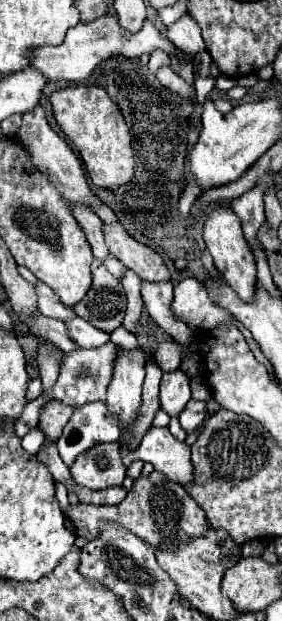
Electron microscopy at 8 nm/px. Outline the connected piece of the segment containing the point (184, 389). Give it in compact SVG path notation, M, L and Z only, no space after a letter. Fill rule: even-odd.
M173 370L163 374L161 380L161 410L169 416L179 416L185 404L191 400L189 376L183 370Z

